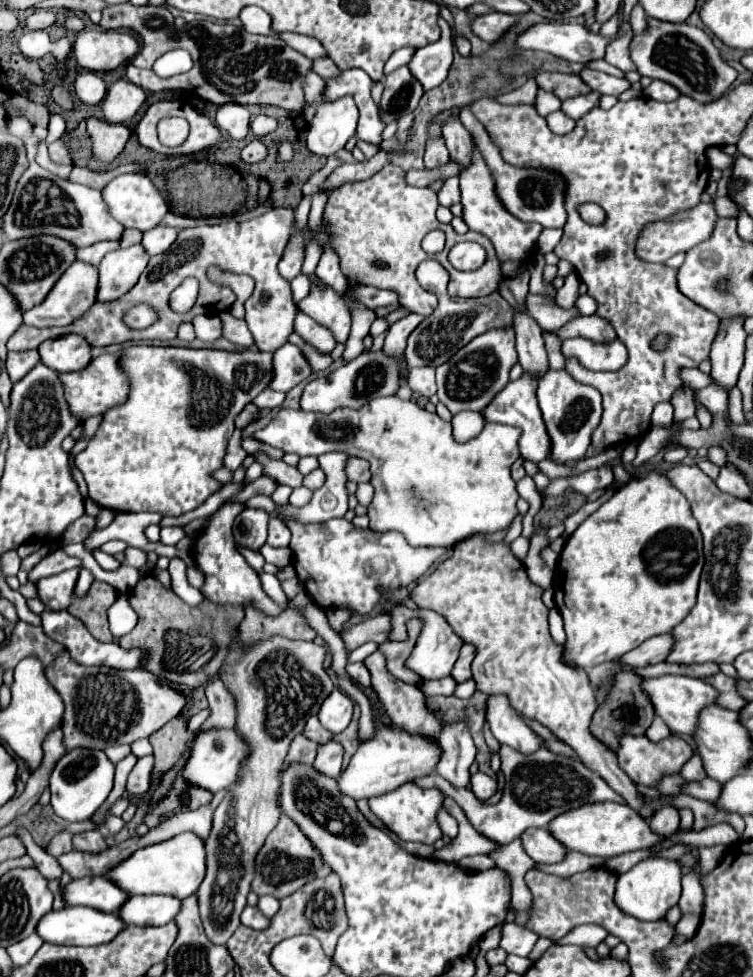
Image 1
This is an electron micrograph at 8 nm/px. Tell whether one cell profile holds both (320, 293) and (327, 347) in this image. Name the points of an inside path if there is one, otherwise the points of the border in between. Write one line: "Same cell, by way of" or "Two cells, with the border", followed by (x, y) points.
Two cells, with the border (298, 310), (301, 310), (311, 319), (315, 319), (317, 323), (328, 327), (338, 344)

